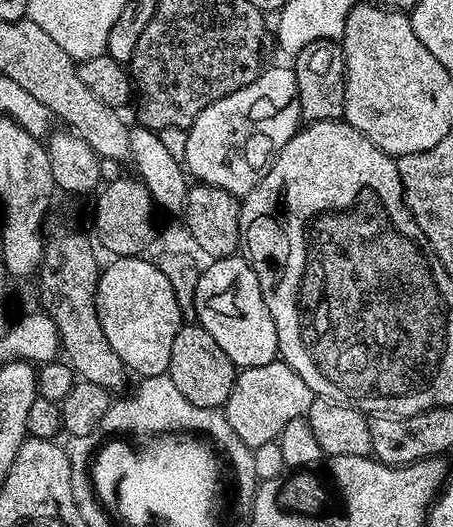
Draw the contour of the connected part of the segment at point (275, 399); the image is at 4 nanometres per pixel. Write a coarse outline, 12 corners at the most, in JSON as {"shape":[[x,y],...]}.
{"shape":[[281,359],[241,369],[224,411],[239,441],[273,445],[315,394]]}

